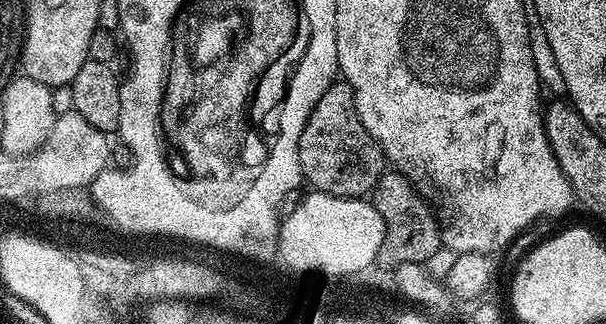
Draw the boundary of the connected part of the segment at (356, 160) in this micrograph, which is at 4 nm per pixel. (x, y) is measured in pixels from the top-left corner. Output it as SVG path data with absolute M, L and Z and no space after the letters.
M341 78L335 79L328 90L324 90L320 102L316 102L304 126L304 134L300 134L298 153L305 183L307 180L313 191L333 196L369 197L388 168L380 146L372 134L364 130L364 122L360 122L360 114L356 114L352 86Z

